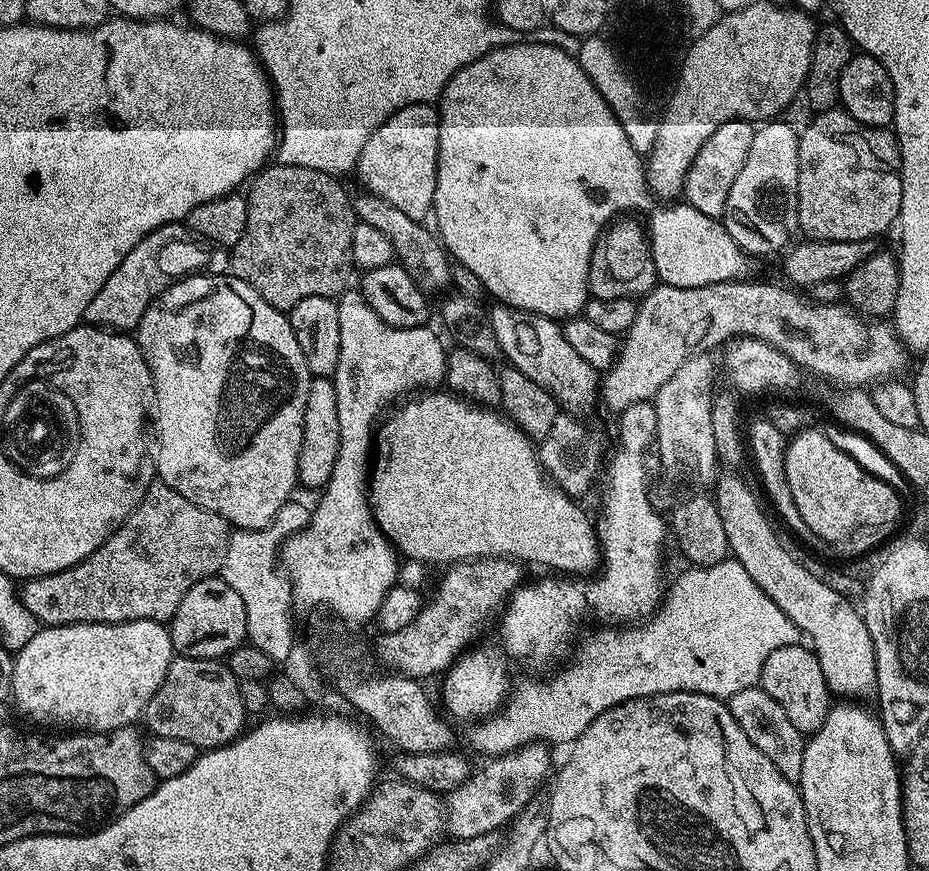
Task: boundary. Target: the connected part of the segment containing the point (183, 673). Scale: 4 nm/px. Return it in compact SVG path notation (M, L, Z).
M176 656L166 670L166 678L162 678L162 686L154 690L154 698L144 707L142 720L148 723L152 736L182 738L182 742L190 742L197 750L223 748L246 728L240 681L227 663Z

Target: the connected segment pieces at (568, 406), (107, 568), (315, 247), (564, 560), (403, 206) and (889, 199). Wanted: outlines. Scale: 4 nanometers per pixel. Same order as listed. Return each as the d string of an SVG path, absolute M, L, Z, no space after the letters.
M497 303L496 309L491 309L492 325L494 326L494 338L498 338L500 356L503 357L511 367L522 370L530 382L538 382L555 398L561 409L572 414L585 414L590 408L598 404L598 393L600 391L601 373L590 362L586 362L566 342L566 334L563 327L551 316L540 316L536 312L523 312L521 308L511 308L509 304Z
M154 482L138 502L138 506L122 522L120 529L103 546L94 550L73 568L54 574L37 576L19 589L20 601L44 626L61 624L125 624L131 620L171 621L178 602L186 598L186 590L206 578L217 575L226 559L230 525L218 514L182 498L178 490L163 482Z
M272 162L261 168L250 181L252 189L246 192L246 230L230 250L231 275L258 290L263 300L285 314L291 313L302 298L339 297L349 287L348 279L354 273L352 247L358 223L356 211L352 209L352 196L340 183L337 177L322 170L310 170L310 166Z
M424 390L411 398L405 399L399 406L393 407L383 417L382 423L379 425L378 455L371 465L370 483L367 485L368 498L372 506L372 516L376 519L377 526L384 531L385 538L392 543L392 547L396 549L401 557L409 556L410 559L421 560L424 564L451 566L453 564L462 564L466 560L507 558L523 562L525 565L527 565L526 563L541 564L544 568L553 568L556 571L553 573L571 574L576 578L583 577L585 574L595 573L601 567L602 553L600 551L600 541L596 539L593 517L588 517L576 505L579 503L573 497L565 494L549 478L548 473L545 472L540 464L538 448L534 441L518 425L513 424L507 415L497 412L491 407L474 404L471 400L465 400L463 396L457 396L447 390Z
M431 103L407 104L398 108L396 113L374 134L370 134L362 154L356 160L354 176L361 180L363 191L378 198L386 198L402 214L421 222L429 219L436 189L438 170L438 134L440 133L440 114Z
M843 107L831 108L828 112L818 112L811 117L813 120L805 126L804 132L799 133L800 145L798 146L798 218L800 219L799 231L805 232L805 237L814 240L833 240L834 242L858 242L859 240L876 240L887 230L895 225L900 218L902 206L902 178L900 177L900 143L888 128L871 128L858 118L854 118Z

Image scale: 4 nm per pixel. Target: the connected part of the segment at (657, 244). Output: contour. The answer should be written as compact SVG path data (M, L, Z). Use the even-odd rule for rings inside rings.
M668 202L656 206L646 219L646 231L652 245L656 275L670 286L693 288L727 280L742 280L749 275L750 257L730 238L715 216L702 214L686 202Z

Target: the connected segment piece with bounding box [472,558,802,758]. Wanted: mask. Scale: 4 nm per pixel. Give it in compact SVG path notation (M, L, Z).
M729 558L727 560L723 560L722 562L718 562L714 566L710 566L709 568L698 568L695 566L688 566L685 567L685 572L681 574L680 577L677 578L676 581L671 581L670 587L667 589L666 595L660 605L659 608L656 609L654 615L643 625L643 627L640 626L628 626L625 627L623 630L621 630L619 627L616 626L604 626L604 629L601 630L601 632L596 632L593 634L593 636L588 636L585 638L584 641L581 639L579 641L578 647L575 649L576 652L576 664L568 664L565 663L563 667L561 667L559 670L561 672L553 671L551 673L552 681L548 680L532 680L529 682L529 684L520 684L517 686L515 685L514 691L509 695L508 699L504 702L504 707L500 709L499 712L496 713L495 716L487 717L479 723L475 725L476 728L472 732L472 744L474 747L477 748L480 752L485 752L485 757L491 758L494 756L505 756L508 752L513 752L516 748L521 748L522 746L526 746L527 744L534 744L537 742L547 742L549 745L557 746L556 744L565 744L565 746L571 745L579 736L582 734L582 730L586 730L586 726L590 726L590 722L594 722L594 718L598 718L598 714L602 714L606 710L610 710L614 706L618 706L622 702L626 702L627 700L633 700L634 698L642 698L643 696L657 696L659 692L701 692L702 694L706 694L707 696L714 696L717 700L727 701L729 696L733 696L734 694L738 694L738 690L746 690L747 688L754 688L759 685L760 682L760 675L762 674L762 666L766 662L766 658L770 658L770 654L774 654L774 650L782 650L782 646L790 646L791 644L797 643L801 639L802 633L799 628L797 628L794 621L792 621L790 618L786 618L786 614L782 614L782 610L778 610L778 606L775 604L773 600L771 600L762 590L762 586L758 586L758 582L754 582L754 578L750 578L750 574L746 574L746 566L742 566L738 563L738 561L735 558Z

